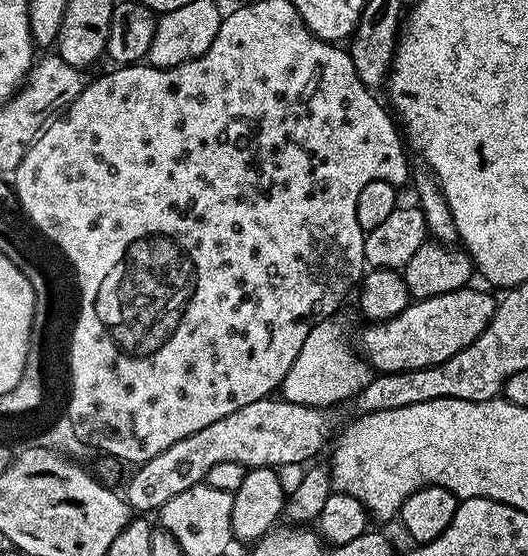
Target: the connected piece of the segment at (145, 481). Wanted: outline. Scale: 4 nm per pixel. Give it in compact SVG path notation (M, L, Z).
M280 397L251 401L251 405L243 405L243 409L227 413L227 417L219 417L219 421L199 429L199 433L191 433L191 437L183 437L183 441L175 441L175 445L171 445L171 449L163 449L159 457L151 457L140 464L123 490L123 498L134 512L156 512L164 503L171 501L171 497L204 483L208 471L220 463L238 463L246 469L308 464L316 460L313 458L324 447L329 434L331 437L339 425L346 422L347 416L341 410L340 406L295 405Z

